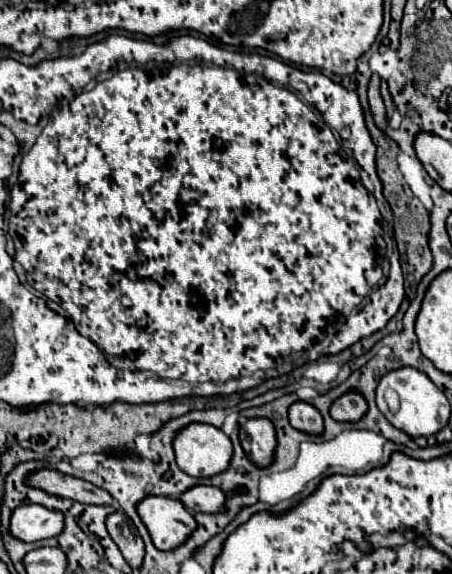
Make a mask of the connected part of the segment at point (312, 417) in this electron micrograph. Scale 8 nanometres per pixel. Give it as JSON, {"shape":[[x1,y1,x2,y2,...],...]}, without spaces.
{"shape":[[298,401,290,407,290,425,308,435,324,433,324,421,322,421,322,415,318,413,318,409,308,403,302,403,302,401]]}

